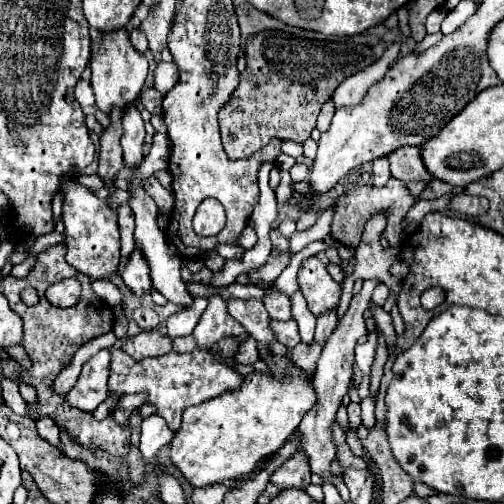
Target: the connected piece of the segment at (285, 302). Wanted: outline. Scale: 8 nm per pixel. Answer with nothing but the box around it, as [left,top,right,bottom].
[262,287,292,321]

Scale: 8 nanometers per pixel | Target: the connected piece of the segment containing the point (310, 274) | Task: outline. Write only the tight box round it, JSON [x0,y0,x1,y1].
[298,257,342,315]

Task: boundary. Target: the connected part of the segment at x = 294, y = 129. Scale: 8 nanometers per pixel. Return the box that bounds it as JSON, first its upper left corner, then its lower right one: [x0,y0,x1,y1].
[220,31,376,159]

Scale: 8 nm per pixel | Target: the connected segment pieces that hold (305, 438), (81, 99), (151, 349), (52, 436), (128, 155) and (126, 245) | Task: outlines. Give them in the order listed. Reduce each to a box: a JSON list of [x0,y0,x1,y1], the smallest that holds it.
[[298,279,378,503],[76,79,94,107],[122,331,172,359],[36,417,60,447],[120,107,146,167],[118,205,136,259]]

